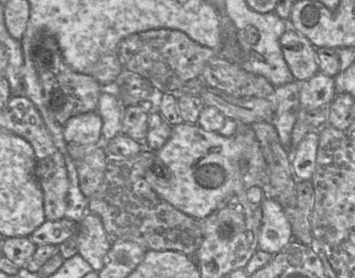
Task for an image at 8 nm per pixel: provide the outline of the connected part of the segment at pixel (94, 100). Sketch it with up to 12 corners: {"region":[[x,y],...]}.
{"region":[[32,39],[48,111],[62,126],[98,112],[102,85],[74,72],[56,39]]}

